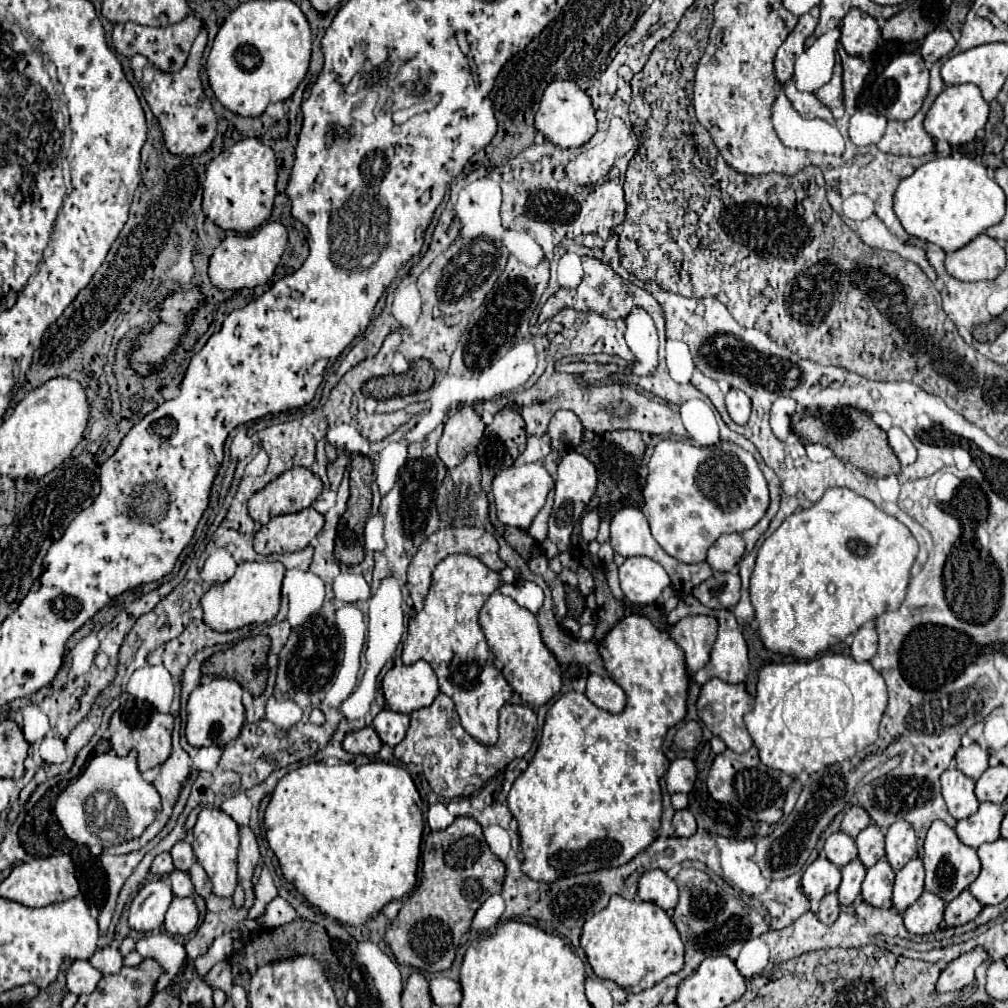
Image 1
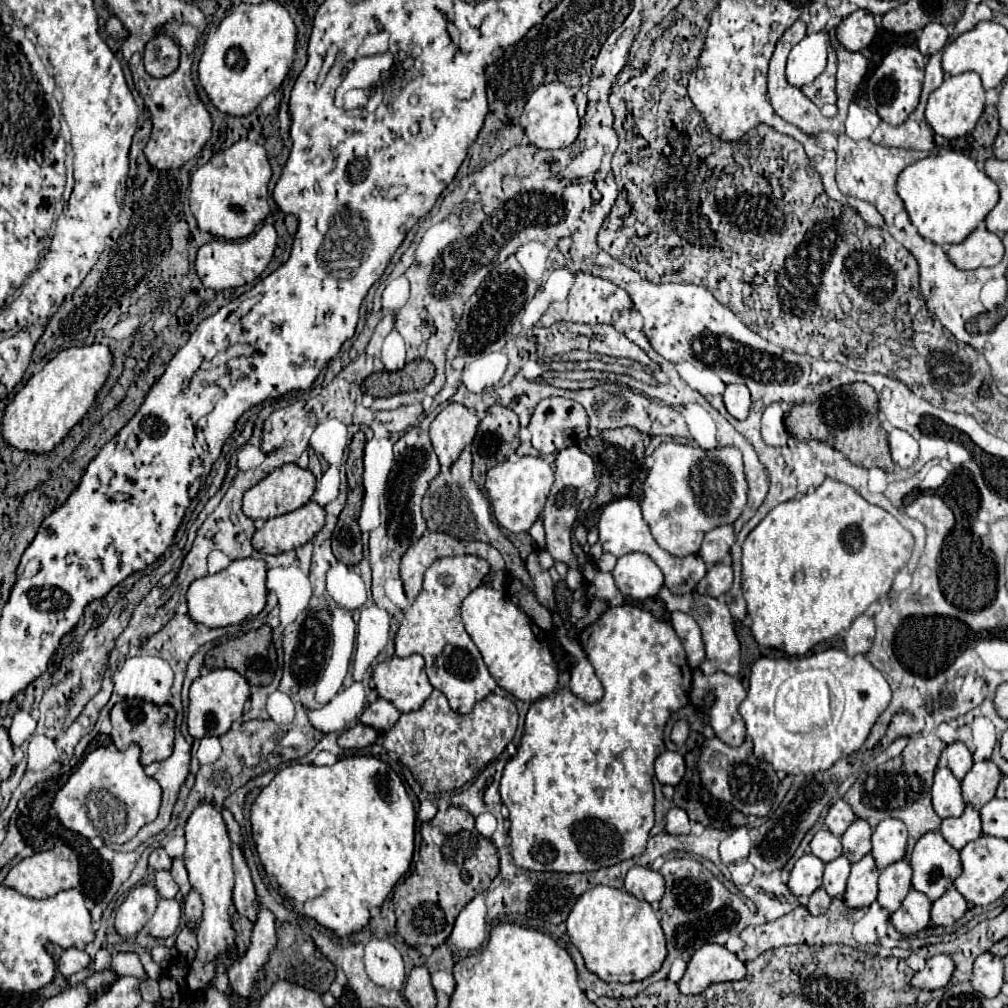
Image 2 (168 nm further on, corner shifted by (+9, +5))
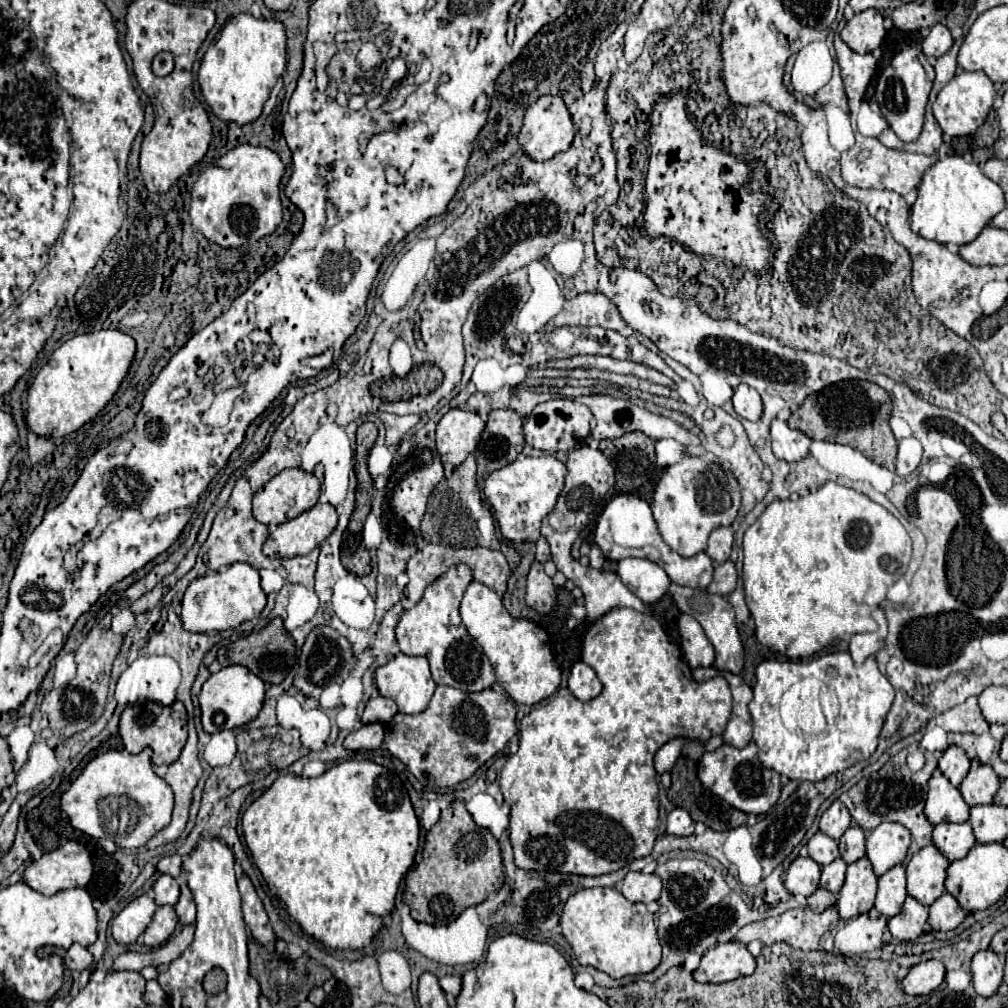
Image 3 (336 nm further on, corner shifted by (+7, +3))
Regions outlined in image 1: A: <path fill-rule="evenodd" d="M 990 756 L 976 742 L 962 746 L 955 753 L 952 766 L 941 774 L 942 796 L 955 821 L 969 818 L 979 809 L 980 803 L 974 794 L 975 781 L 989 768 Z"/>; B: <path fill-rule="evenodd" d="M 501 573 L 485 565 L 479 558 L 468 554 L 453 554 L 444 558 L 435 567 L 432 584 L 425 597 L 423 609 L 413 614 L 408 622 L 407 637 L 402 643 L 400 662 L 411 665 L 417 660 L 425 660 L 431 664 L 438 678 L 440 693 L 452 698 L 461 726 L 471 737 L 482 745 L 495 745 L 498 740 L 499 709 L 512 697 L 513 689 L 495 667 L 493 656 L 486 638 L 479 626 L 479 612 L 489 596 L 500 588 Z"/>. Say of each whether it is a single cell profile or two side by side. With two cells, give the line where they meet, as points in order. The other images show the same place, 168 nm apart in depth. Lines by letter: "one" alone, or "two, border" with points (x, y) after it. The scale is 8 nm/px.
A: two, border (952, 765), (963, 772), (974, 781)
B: one

